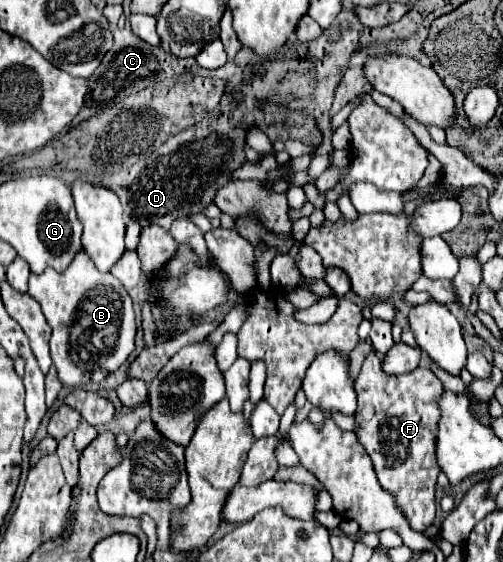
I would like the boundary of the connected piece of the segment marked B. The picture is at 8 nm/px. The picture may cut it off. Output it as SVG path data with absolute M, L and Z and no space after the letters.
M84 251L76 255L62 275L54 269L46 269L40 275L32 273L28 293L40 303L42 313L52 327L50 355L64 387L74 389L90 383L96 369L116 373L134 351L136 323L132 299L124 285L114 279L114 275L100 273Z

